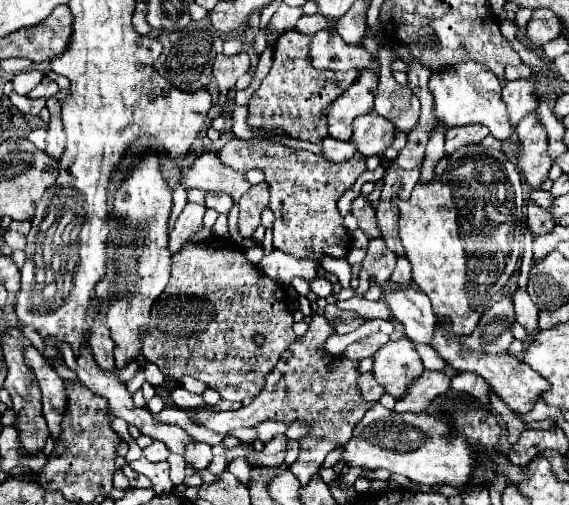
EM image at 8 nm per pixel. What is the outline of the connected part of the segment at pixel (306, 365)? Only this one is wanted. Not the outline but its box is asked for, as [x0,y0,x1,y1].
[197,315,371,485]

